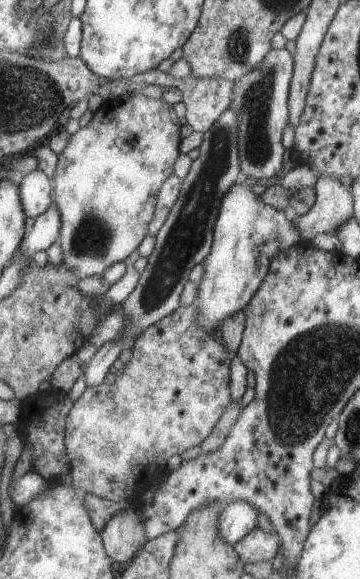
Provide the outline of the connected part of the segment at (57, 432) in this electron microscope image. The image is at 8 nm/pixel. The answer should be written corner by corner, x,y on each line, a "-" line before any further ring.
56,389
38,391
21,401
21,413
16,423
24,447
30,448
31,470
36,471
49,483
61,481
71,484
71,462
65,447
65,424
75,402
68,393

